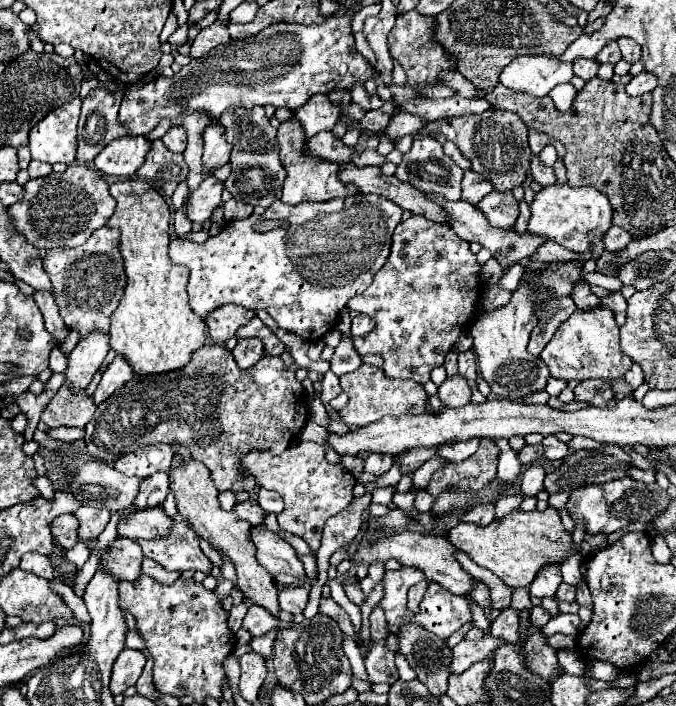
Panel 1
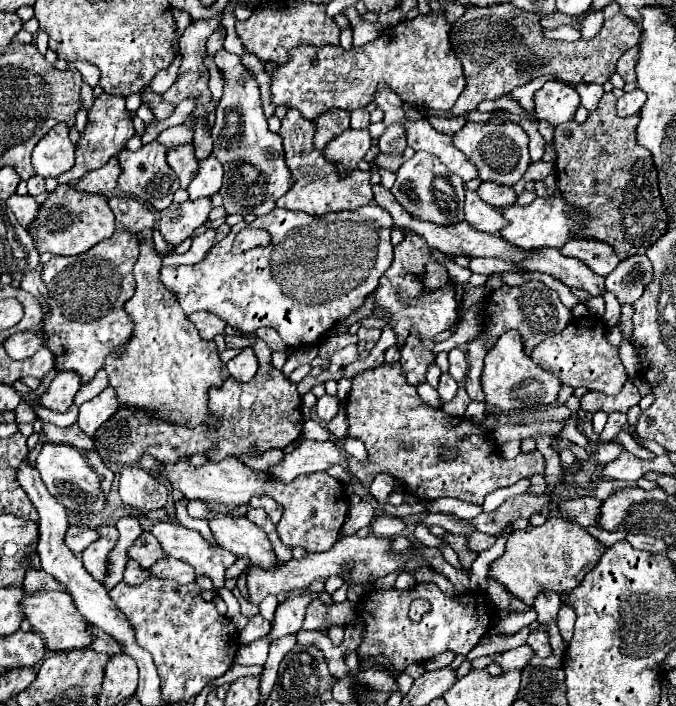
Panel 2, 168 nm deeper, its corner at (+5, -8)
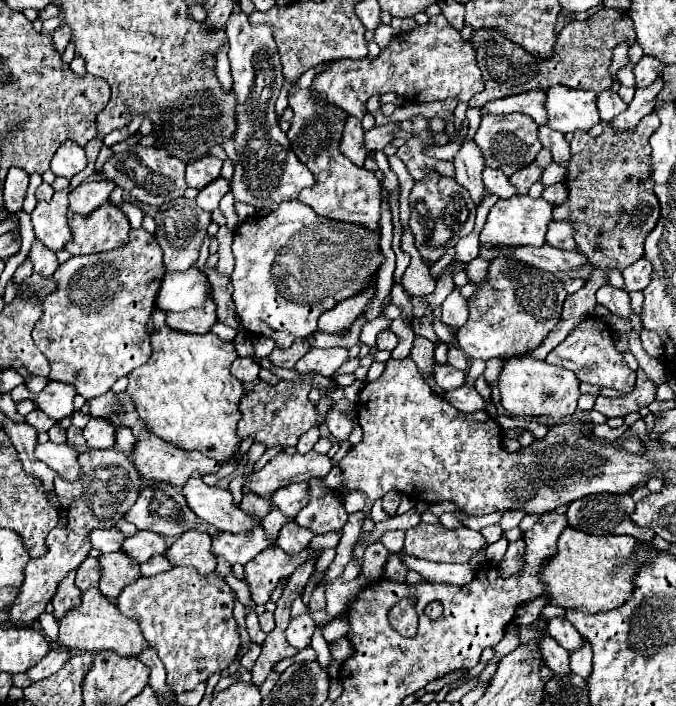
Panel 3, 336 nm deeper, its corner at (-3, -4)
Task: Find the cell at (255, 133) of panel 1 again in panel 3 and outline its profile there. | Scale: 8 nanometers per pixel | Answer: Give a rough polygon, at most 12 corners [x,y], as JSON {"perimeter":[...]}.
{"perimeter":[[230,14],[232,194],[274,210],[316,184],[278,128],[270,24]]}

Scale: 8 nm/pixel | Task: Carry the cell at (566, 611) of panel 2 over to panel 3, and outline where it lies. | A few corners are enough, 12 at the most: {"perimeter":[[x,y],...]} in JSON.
{"perimeter":[[588,642],[570,654],[574,674],[588,680],[592,648]]}

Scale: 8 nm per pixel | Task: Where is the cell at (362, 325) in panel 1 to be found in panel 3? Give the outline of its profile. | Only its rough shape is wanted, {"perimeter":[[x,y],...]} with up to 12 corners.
{"perimeter":[[382,330],[378,334],[376,348],[392,350],[398,344],[398,338],[392,330]]}

